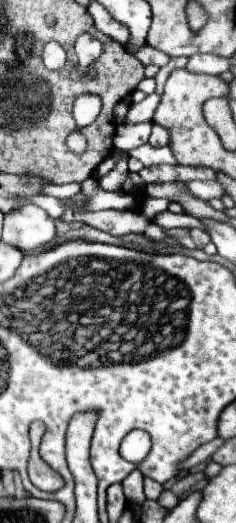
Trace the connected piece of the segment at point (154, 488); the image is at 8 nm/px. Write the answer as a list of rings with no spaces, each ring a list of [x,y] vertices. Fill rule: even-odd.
[[[144,477],[144,493],[146,493],[146,499],[158,499],[158,495],[162,493],[162,485],[156,483],[154,479],[150,477]]]

